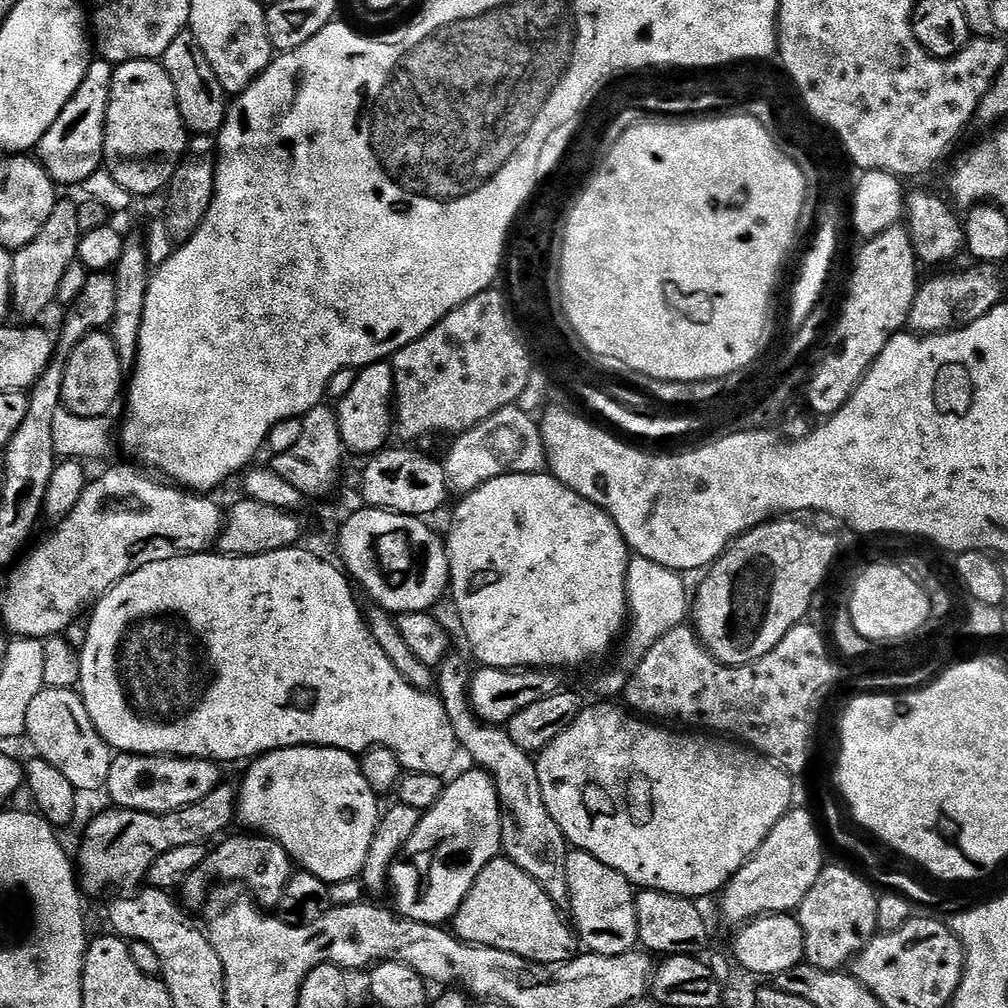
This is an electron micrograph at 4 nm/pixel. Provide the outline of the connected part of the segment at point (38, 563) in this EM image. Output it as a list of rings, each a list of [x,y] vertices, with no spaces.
[[[135,463],[132,464],[116,464],[113,468],[106,469],[97,480],[95,477],[95,479],[89,482],[82,490],[82,498],[78,498],[78,506],[74,506],[74,510],[71,514],[63,517],[63,519],[57,523],[60,525],[58,525],[45,540],[38,541],[39,539],[37,539],[35,543],[31,545],[27,555],[11,569],[10,575],[12,575],[12,577],[8,580],[8,597],[4,600],[4,624],[9,628],[7,631],[11,633],[13,637],[24,637],[26,639],[36,639],[43,642],[51,640],[52,637],[59,637],[61,634],[67,633],[68,629],[79,621],[76,619],[78,619],[84,611],[85,615],[85,613],[95,605],[96,601],[102,599],[115,584],[122,582],[122,578],[134,574],[142,566],[150,566],[154,562],[166,562],[175,556],[190,556],[193,552],[207,552],[219,541],[220,531],[224,529],[224,521],[226,519],[226,512],[223,507],[220,509],[219,506],[212,501],[212,498],[209,498],[207,495],[185,490],[172,482],[165,482],[163,479],[149,474],[143,467],[137,466]]]

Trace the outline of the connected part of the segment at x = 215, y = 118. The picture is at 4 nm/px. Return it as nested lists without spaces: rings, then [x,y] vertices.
[[[185,30],[170,42],[170,50],[166,50],[162,63],[174,82],[174,94],[178,98],[184,127],[197,136],[219,133],[224,119],[228,117],[230,100],[222,90],[222,82],[218,82],[218,74],[214,74],[214,66],[210,66],[206,54],[202,54],[202,46],[198,46],[198,38],[194,38],[191,30]]]

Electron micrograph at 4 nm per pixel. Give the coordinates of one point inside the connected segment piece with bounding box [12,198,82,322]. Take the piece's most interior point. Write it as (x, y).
(38, 268)

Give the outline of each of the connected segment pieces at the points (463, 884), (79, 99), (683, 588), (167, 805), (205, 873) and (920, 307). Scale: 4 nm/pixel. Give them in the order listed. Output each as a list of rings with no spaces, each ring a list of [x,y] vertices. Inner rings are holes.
[[[483,768],[469,769],[450,780],[435,806],[421,815],[414,834],[392,866],[389,881],[391,891],[395,892],[394,906],[397,913],[408,920],[439,925],[451,921],[473,888],[478,874],[501,853],[501,808],[496,783]]]
[[[99,58],[93,59],[86,70],[86,78],[82,86],[66,102],[62,114],[46,130],[46,134],[38,145],[40,165],[50,174],[57,185],[83,185],[92,174],[102,168],[104,158],[104,115],[108,112],[110,90],[112,89],[113,65]]]
[[[638,555],[629,559],[626,570],[626,594],[630,623],[622,640],[624,649],[620,652],[620,661],[609,672],[604,672],[592,680],[592,692],[597,701],[612,702],[623,697],[634,670],[638,670],[642,658],[646,658],[650,646],[654,646],[658,638],[666,638],[670,630],[681,627],[689,619],[690,588],[688,592],[688,584],[684,580],[687,579],[681,573],[666,566],[658,566],[658,562],[650,562]]]
[[[129,752],[113,755],[106,795],[117,808],[150,814],[180,812],[194,802],[202,802],[222,782],[221,765],[211,760],[185,756],[135,756]]]
[[[244,834],[248,836],[232,836],[221,839],[209,851],[203,866],[194,870],[190,878],[184,883],[182,895],[188,900],[193,900],[197,906],[203,905],[210,896],[210,883],[221,876],[224,882],[240,882],[244,880],[243,887],[247,889],[253,900],[265,910],[279,909],[282,894],[294,874],[294,861],[283,846],[276,840],[269,840],[259,834]]]
[[[972,266],[965,272],[948,272],[945,276],[934,276],[924,284],[921,283],[916,289],[914,306],[910,306],[907,327],[913,333],[921,336],[936,336],[939,332],[952,332],[955,328],[963,328],[970,322],[978,322],[990,310],[994,310],[997,304],[1005,299],[1004,284],[1000,281],[1001,269],[996,266]]]

